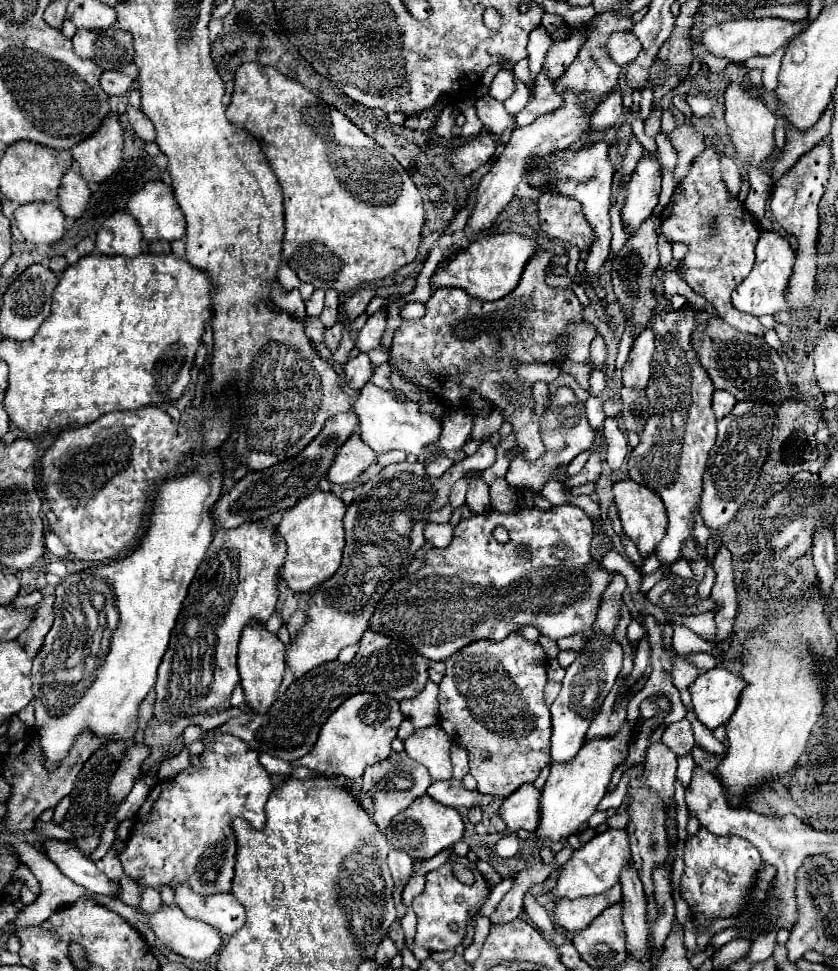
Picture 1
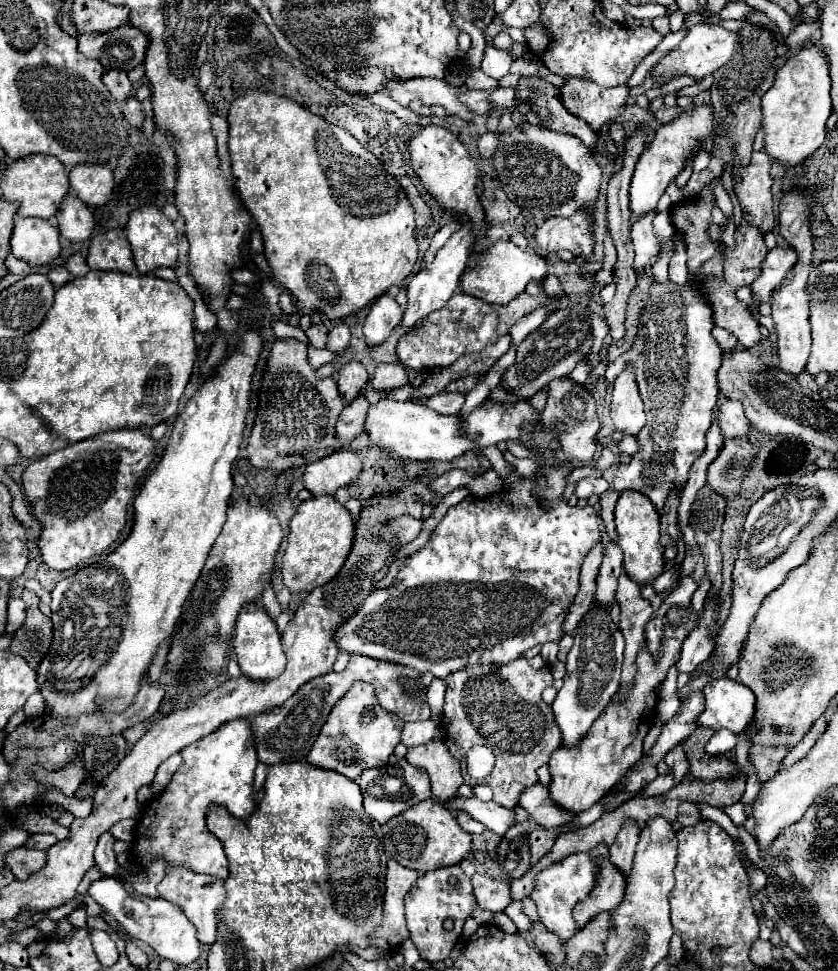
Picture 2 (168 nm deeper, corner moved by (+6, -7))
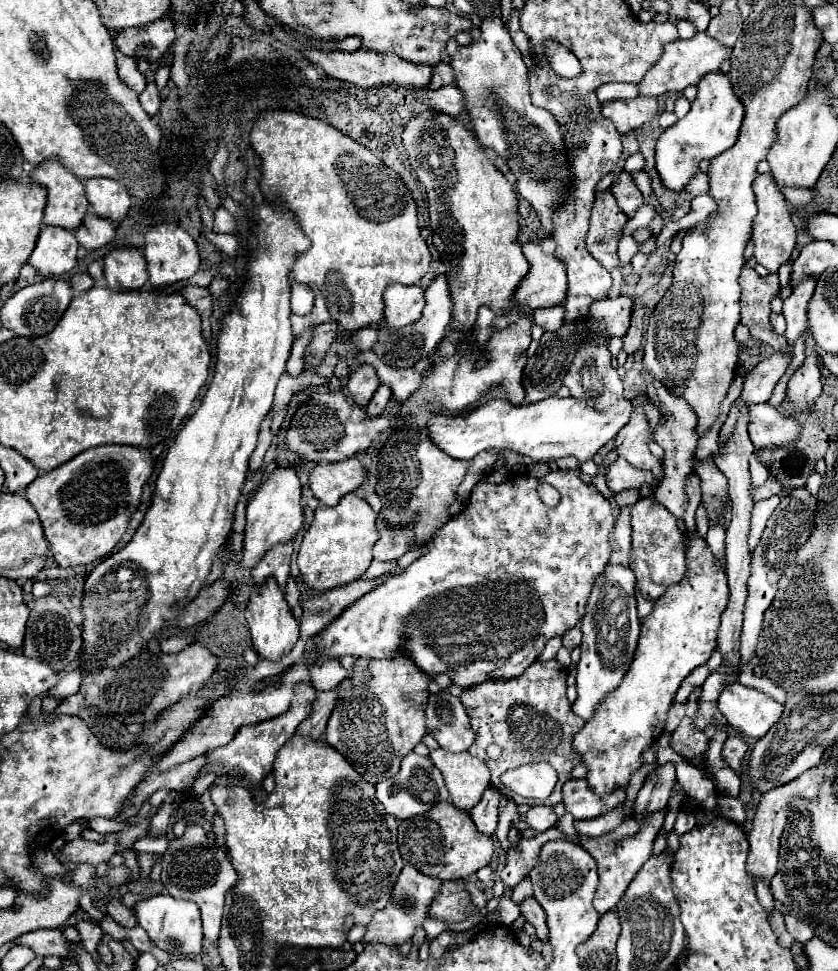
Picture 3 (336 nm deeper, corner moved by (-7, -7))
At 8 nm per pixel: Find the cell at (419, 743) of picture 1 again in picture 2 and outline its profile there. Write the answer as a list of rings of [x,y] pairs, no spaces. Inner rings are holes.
[[[432,739],[424,745],[410,747],[406,753],[410,765],[426,769],[432,781],[432,795],[440,801],[448,801],[456,795],[458,787],[464,783],[460,775],[460,763],[450,755],[444,741]]]

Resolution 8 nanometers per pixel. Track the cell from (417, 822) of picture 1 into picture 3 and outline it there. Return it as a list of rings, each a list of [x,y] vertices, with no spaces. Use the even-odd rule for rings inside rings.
[[[451,803],[433,805],[427,813],[415,815],[399,821],[399,853],[403,861],[425,875],[439,877],[443,881],[467,879],[475,875],[481,867],[489,865],[493,857],[493,839],[485,833],[479,833],[469,811],[457,809]]]

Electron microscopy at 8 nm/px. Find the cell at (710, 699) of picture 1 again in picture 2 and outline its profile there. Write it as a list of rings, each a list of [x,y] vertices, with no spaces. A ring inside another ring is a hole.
[[[728,677],[710,681],[704,689],[704,711],[696,723],[710,729],[728,729],[736,735],[744,733],[754,715],[754,693]]]

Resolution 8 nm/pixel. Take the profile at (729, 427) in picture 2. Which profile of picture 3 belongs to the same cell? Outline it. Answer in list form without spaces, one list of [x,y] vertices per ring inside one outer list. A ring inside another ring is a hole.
[[[759,403],[751,405],[749,435],[755,449],[787,447],[799,439],[801,425],[793,417],[787,417],[771,407],[769,403]]]

